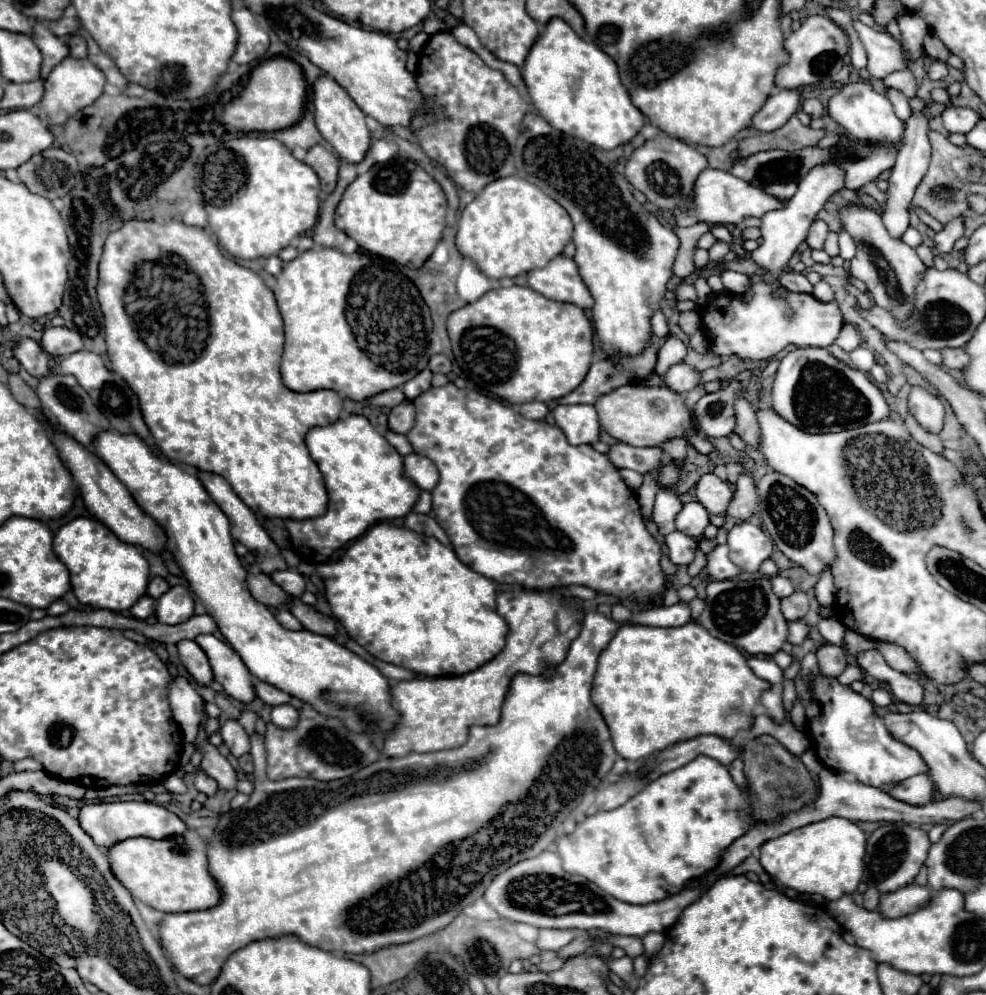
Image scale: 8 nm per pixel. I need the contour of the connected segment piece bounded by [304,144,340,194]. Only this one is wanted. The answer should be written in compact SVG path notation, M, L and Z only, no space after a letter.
M314 144L304 160L308 166L314 168L314 172L320 178L320 186L324 194L330 194L336 186L336 178L338 178L338 166L340 160L324 146L324 144Z

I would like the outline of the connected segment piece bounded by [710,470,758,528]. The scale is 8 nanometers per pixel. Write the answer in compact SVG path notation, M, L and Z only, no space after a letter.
M746 470L738 476L738 480L734 484L734 496L732 496L726 512L723 515L710 516L710 522L720 528L724 524L726 516L732 516L736 520L748 520L754 514L756 504L758 504L756 482L754 482L752 472Z

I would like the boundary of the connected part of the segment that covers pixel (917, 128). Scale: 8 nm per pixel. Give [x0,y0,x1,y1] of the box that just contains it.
[882,102,946,238]

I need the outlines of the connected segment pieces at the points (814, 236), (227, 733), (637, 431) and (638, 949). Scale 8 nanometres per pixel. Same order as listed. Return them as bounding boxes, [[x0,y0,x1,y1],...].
[[806,220,828,248],[220,720,250,758],[594,384,714,454],[610,936,644,958]]

